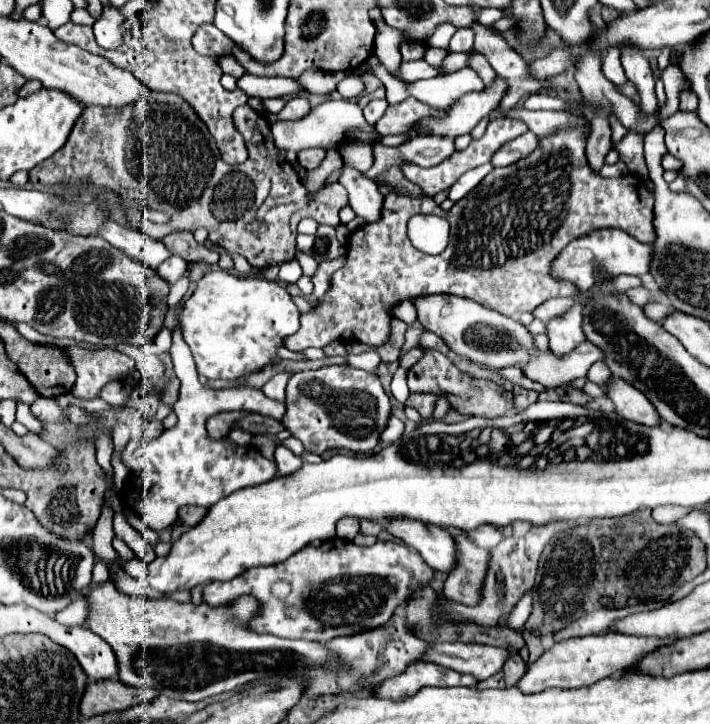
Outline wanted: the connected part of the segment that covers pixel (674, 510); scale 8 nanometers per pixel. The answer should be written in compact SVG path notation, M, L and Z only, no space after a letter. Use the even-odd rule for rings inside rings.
M659 506L653 510L653 518L659 524L671 524L671 522L677 522L679 518L683 518L687 512L691 512L691 510L681 508L681 506Z

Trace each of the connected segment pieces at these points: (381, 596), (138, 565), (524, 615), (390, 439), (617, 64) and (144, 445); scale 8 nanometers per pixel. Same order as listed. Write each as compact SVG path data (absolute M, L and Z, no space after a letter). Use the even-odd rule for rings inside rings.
M331 538L319 548L305 546L285 562L245 570L243 574L239 574L239 578L233 578L231 582L211 582L203 590L203 602L209 606L229 606L239 596L253 596L259 602L259 614L247 624L251 630L259 634L273 634L279 638L311 640L325 644L337 636L351 636L385 624L395 608L405 602L419 586L429 584L431 578L433 570L415 550L407 546L395 542L375 542L373 546L361 548L349 540Z
M139 558L129 560L129 562L125 564L125 572L127 572L129 576L133 576L133 578L145 578L145 576L147 576L147 568L145 568L145 564L143 564Z
M525 596L525 598L513 608L513 612L507 616L505 624L499 624L499 626L511 628L511 630L515 630L515 632L521 632L521 630L523 630L523 624L525 624L527 618L529 618L529 614L531 614L531 596Z
M391 416L391 418L389 418L389 424L387 424L385 432L379 436L379 440L381 440L383 444L393 444L401 434L403 434L403 422L401 422L399 418Z
M612 47L609 49L607 55L603 58L603 74L605 74L605 78L609 78L615 86L625 86L625 84L627 84L627 78L625 78L623 68L621 68L621 51L615 48L616 47Z
M179 326L173 332L173 346L169 354L173 360L175 376L181 380L181 394L177 400L179 422L173 428L163 430L163 434L155 440L145 438L131 440L121 452L121 462L130 472L137 473L129 474L128 477L133 481L133 497L130 482L124 486L125 502L142 520L145 520L149 528L157 532L175 524L181 506L213 506L221 498L233 494L235 490L241 490L245 486L257 486L277 476L275 464L263 458L253 446L237 446L229 438L209 440L205 426L205 420L209 416L224 411L245 410L281 421L286 411L285 402L271 400L261 390L253 388L213 390L203 386L199 382L189 346L181 338Z

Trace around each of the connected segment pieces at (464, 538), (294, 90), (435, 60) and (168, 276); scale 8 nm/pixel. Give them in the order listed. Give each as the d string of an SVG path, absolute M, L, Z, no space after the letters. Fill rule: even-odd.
M457 534L455 546L457 546L457 564L455 570L449 572L443 592L447 598L455 602L473 606L481 596L489 552L475 546L467 534Z
M245 74L237 80L237 86L247 94L248 97L276 98L301 94L304 92L301 84L294 78L281 76L261 77Z
M427 46L427 52L425 52L423 60L425 60L427 64L431 64L431 66L441 66L441 62L443 62L445 56L447 56L445 50L441 50L441 48L433 48L433 46Z
M171 256L171 258L167 258L159 268L157 268L157 274L161 276L161 278L165 278L169 284L175 284L179 278L181 278L181 274L185 272L185 260L181 258L181 256Z

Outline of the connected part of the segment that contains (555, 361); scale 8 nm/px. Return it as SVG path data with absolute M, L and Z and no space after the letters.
M585 340L571 354L563 354L563 356L555 356L551 350L547 352L537 350L537 354L527 362L519 364L519 368L527 378L547 388L555 388L585 376L589 366L601 358L603 358L601 350Z

